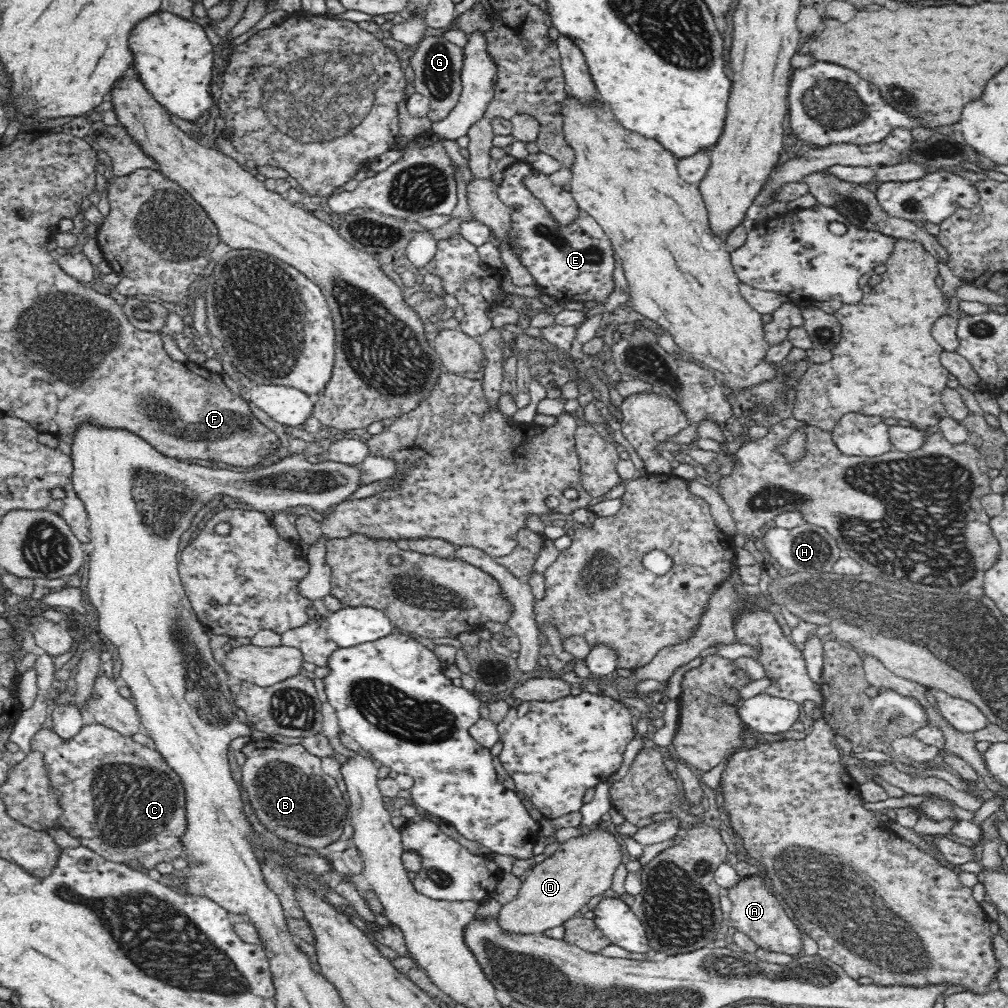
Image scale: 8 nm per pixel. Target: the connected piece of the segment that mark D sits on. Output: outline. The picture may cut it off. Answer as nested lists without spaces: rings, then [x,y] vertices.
[[[599,824],[593,829],[586,830],[584,837],[566,840],[552,855],[528,869],[518,894],[510,902],[502,905],[499,910],[498,925],[506,933],[518,934],[544,934],[545,930],[563,926],[578,910],[582,910],[582,906],[590,898],[600,896],[612,886],[614,872],[622,862],[622,847],[624,847],[623,843],[610,824]]]

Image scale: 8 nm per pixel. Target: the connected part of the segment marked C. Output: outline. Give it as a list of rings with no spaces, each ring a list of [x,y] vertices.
[[[100,724],[84,725],[76,736],[67,741],[46,728],[35,732],[30,741],[31,750],[42,753],[51,786],[57,790],[57,805],[61,806],[62,812],[57,820],[59,827],[78,838],[82,846],[97,851],[112,862],[135,863],[152,869],[160,862],[172,863],[174,858],[184,856],[181,838],[188,826],[185,790],[179,776],[155,749],[142,746],[132,737]]]

